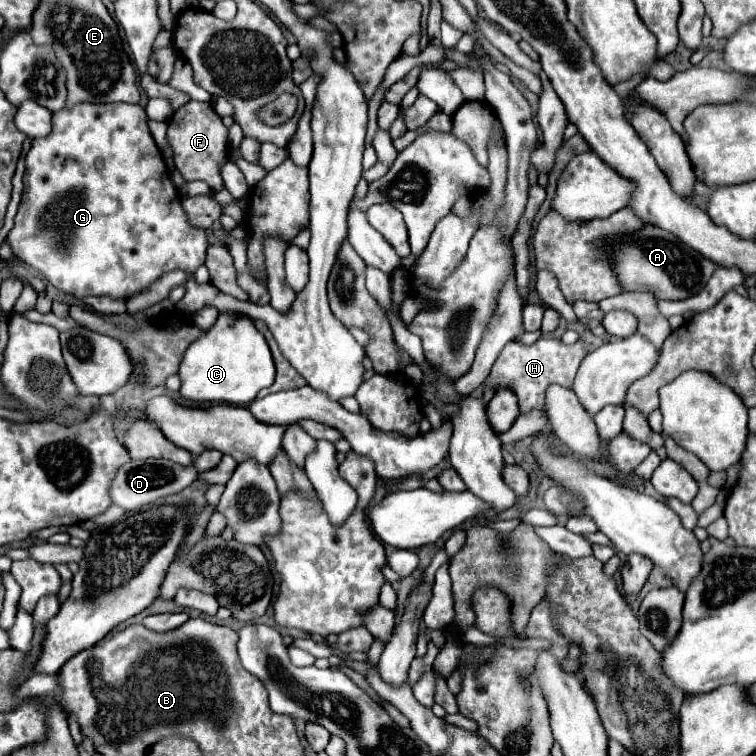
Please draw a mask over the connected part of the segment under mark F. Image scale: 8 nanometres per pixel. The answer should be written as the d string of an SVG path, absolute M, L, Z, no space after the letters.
M188 101L182 105L174 115L172 121L168 121L168 143L174 151L174 163L180 175L186 181L202 179L212 189L222 189L222 177L220 177L220 163L228 159L228 141L226 141L228 129L222 125L218 113L210 103L196 103Z

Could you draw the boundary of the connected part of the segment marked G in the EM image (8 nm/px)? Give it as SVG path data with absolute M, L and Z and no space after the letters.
M78 103L72 109L60 109L52 113L52 131L46 137L36 137L32 139L32 147L26 155L26 173L24 173L24 187L26 187L26 201L16 213L14 227L8 233L8 243L18 259L24 263L32 265L38 269L56 289L70 293L78 299L88 297L88 295L104 295L108 293L110 297L130 297L138 293L140 289L148 287L154 279L158 279L162 273L172 271L172 269L182 269L182 271L196 271L206 257L208 241L206 241L206 231L196 229L186 221L186 215L180 207L180 195L170 181L168 169L164 165L162 153L156 147L150 129L148 129L148 117L140 105L128 105L128 103Z

